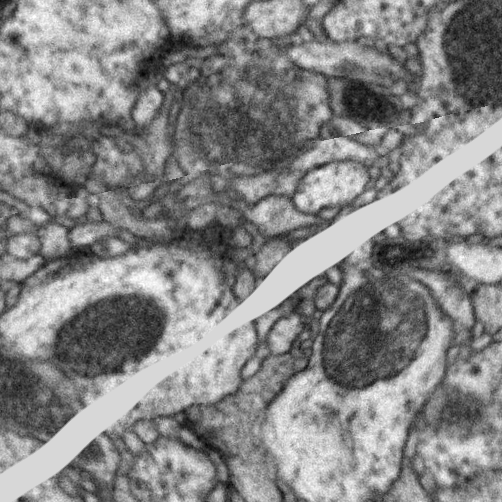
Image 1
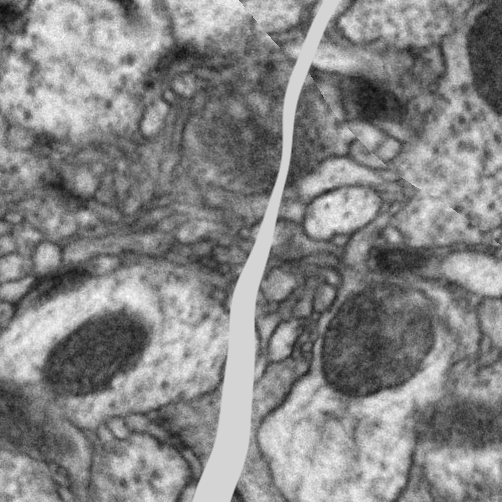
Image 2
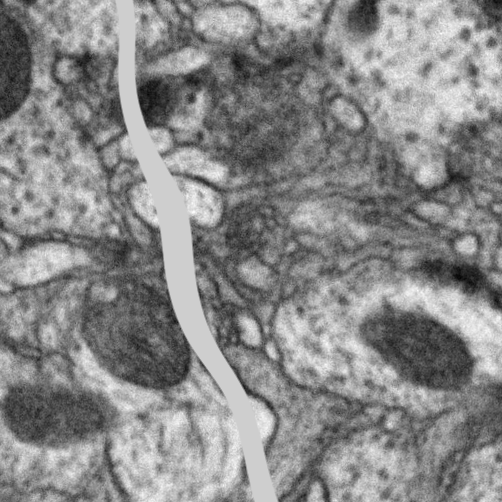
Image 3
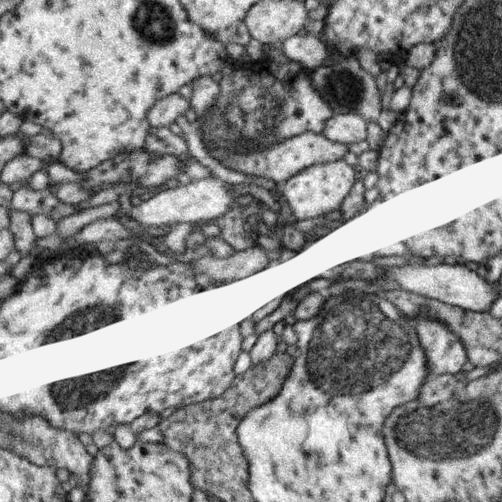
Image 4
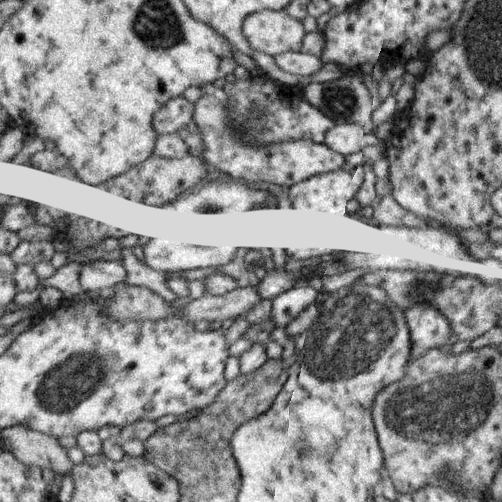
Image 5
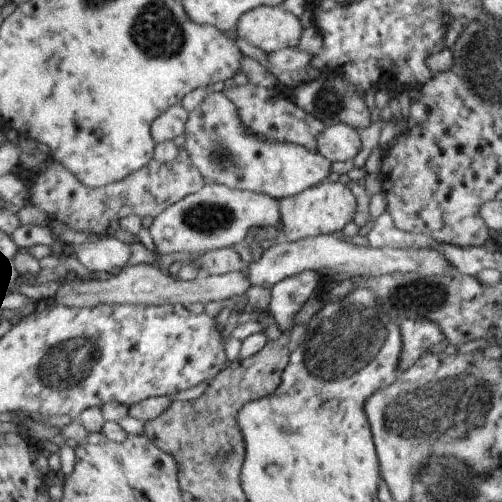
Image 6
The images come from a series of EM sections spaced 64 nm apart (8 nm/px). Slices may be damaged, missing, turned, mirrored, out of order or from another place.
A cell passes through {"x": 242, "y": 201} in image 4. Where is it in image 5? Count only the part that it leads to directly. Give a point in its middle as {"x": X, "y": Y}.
{"x": 241, "y": 272}

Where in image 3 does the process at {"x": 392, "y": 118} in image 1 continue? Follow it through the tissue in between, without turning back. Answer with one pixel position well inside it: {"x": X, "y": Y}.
{"x": 148, "y": 101}

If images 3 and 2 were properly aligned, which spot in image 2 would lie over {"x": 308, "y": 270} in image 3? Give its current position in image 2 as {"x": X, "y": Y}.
{"x": 199, "y": 277}

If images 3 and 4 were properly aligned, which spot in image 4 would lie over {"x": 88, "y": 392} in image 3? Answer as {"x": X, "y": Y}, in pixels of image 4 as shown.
{"x": 411, "y": 407}

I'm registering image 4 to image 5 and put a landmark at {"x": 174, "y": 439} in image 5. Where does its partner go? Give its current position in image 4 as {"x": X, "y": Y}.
{"x": 182, "y": 425}

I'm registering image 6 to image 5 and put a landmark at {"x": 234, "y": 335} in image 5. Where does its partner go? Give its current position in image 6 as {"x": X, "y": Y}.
{"x": 238, "y": 317}

